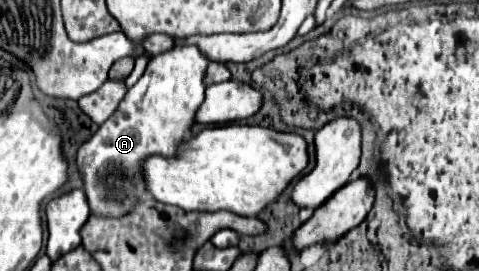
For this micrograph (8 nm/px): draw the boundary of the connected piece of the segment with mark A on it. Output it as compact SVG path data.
M173 46L171 50L153 56L143 76L131 86L129 94L125 94L119 110L79 148L77 164L83 172L85 194L93 214L127 214L145 194L139 164L149 154L175 154L193 124L195 110L205 98L205 72L209 64L211 60L199 46Z

